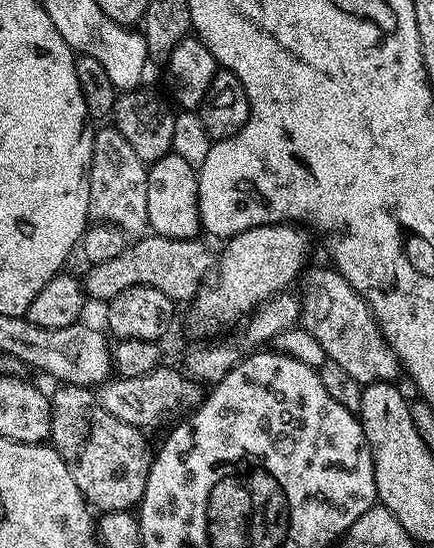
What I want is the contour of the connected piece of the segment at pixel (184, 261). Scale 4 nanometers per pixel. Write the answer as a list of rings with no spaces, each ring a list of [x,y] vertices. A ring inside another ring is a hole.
[[[155,233],[145,234],[129,242],[118,256],[89,266],[91,268],[82,279],[85,296],[109,303],[114,297],[118,297],[118,293],[141,283],[147,287],[162,289],[162,293],[166,293],[166,297],[177,304],[187,304],[200,294],[214,271],[214,251],[212,255],[211,249],[200,242],[199,238],[171,239]]]

